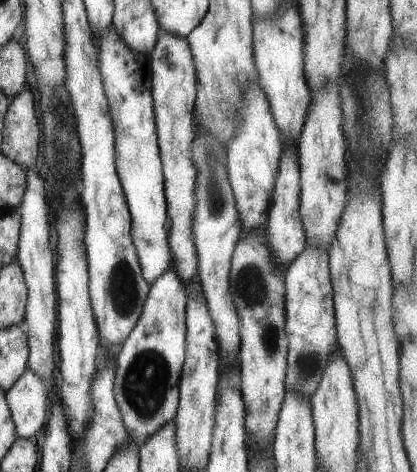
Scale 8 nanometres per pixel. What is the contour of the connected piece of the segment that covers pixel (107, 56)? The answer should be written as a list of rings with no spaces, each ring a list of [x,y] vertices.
[[[113,27],[100,30],[95,40],[98,68],[114,137],[114,164],[118,180],[130,213],[130,236],[138,255],[141,275],[152,286],[171,265],[171,250],[167,244],[167,212],[163,191],[163,174],[156,138],[151,77],[144,54],[132,52]]]

